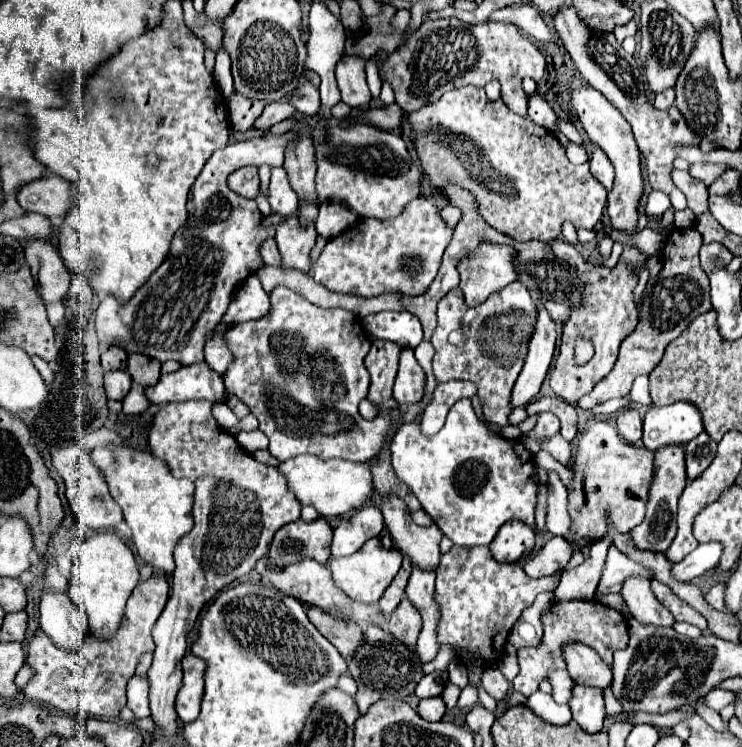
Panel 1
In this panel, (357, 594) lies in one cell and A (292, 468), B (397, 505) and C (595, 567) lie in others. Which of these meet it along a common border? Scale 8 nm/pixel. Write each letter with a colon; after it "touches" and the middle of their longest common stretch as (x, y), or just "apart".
A: apart
B: touches (398, 550)
C: apart

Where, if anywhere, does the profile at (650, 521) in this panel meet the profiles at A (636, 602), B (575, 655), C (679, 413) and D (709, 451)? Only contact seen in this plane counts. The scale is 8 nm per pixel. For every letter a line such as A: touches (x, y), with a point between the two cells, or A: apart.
A: apart
B: apart
C: touches (669, 444)
D: touches (684, 463)

